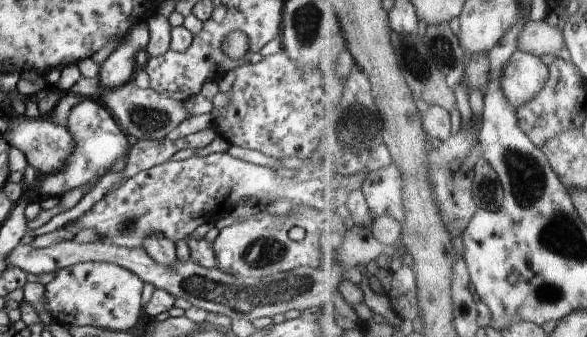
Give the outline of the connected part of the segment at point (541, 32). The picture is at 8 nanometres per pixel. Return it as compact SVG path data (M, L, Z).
M546 19L529 20L520 37L519 51L538 56L550 53L556 57L563 47L567 47L566 41L565 31L557 29Z

